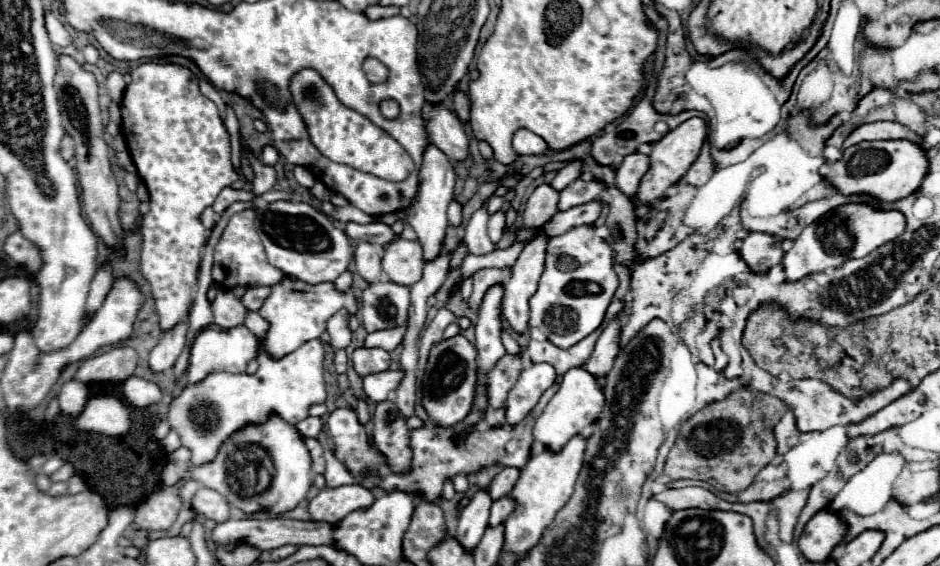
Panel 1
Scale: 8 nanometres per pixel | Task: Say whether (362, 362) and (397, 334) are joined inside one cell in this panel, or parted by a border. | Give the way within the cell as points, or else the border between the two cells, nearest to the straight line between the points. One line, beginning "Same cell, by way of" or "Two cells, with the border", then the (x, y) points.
Two cells, with the border (364, 346), (370, 348), (380, 347), (381, 349), (384, 349), (385, 351), (391, 353)

